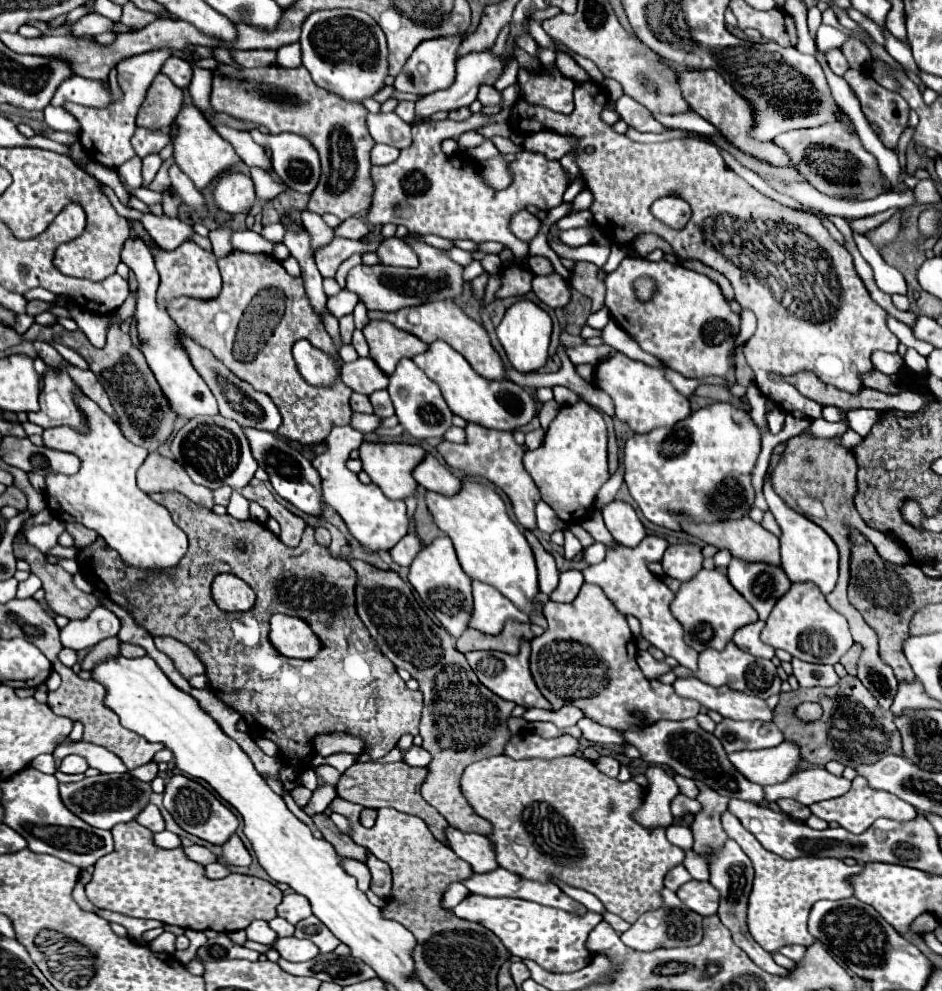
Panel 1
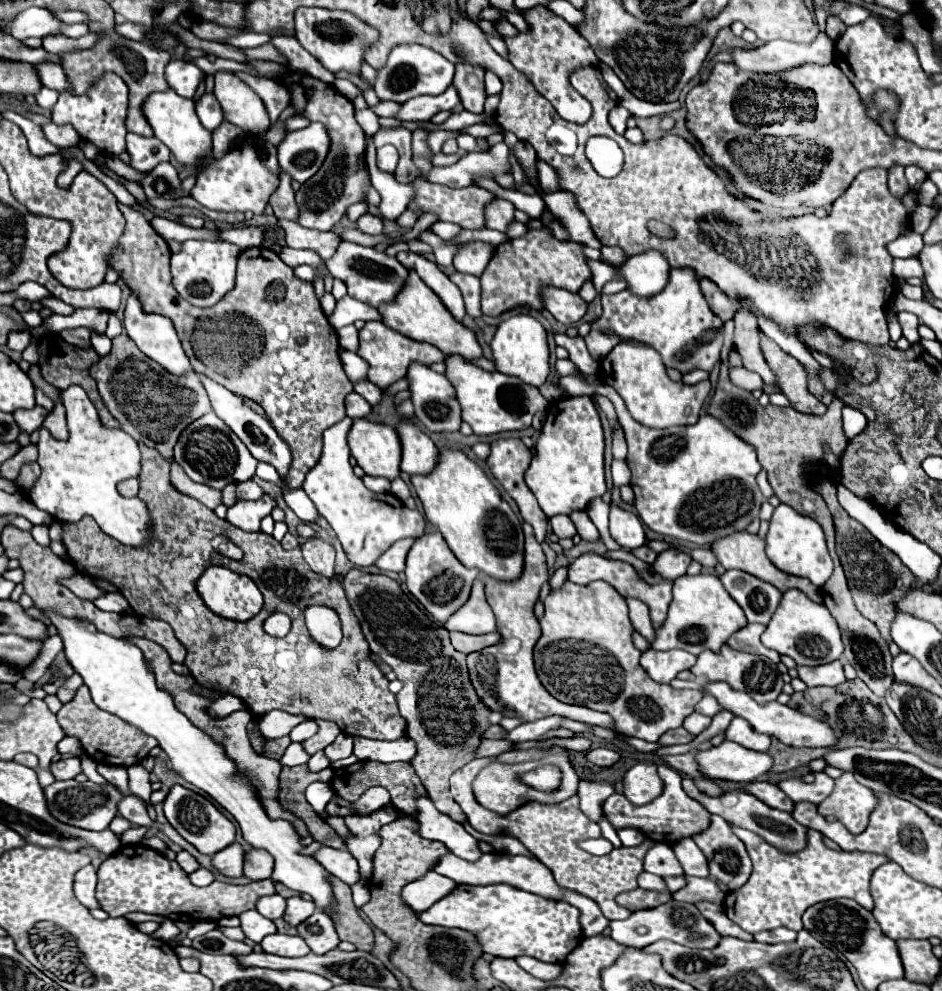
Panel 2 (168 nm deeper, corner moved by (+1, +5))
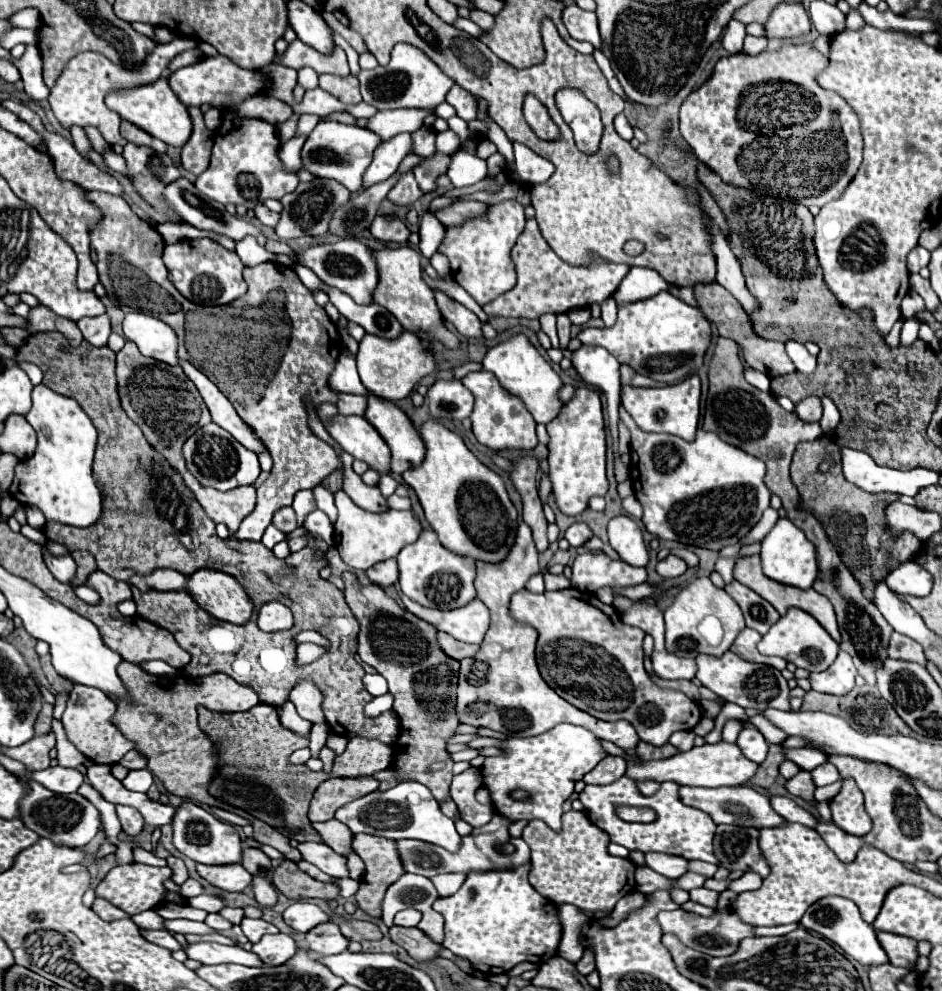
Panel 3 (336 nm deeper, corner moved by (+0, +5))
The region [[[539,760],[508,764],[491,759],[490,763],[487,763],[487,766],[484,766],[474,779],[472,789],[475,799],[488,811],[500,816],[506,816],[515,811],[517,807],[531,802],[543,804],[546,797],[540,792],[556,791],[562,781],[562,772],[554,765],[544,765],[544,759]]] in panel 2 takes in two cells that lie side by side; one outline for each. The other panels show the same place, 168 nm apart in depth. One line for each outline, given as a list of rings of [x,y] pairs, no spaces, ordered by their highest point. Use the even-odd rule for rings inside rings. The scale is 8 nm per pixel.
[[[491,759],[487,766],[484,766],[481,771],[478,772],[478,776],[474,779],[472,784],[473,793],[475,799],[479,801],[484,808],[488,811],[492,811],[500,816],[506,816],[512,811],[515,811],[517,807],[531,802],[544,803],[544,793],[531,789],[521,783],[520,777],[524,772],[531,771],[536,767],[544,765],[544,759],[539,759],[540,761],[528,761],[522,763],[502,763],[497,761],[497,759]]]
[[[542,765],[524,772],[520,777],[521,783],[531,789],[545,793],[552,793],[560,787],[562,781],[562,772],[554,765]]]

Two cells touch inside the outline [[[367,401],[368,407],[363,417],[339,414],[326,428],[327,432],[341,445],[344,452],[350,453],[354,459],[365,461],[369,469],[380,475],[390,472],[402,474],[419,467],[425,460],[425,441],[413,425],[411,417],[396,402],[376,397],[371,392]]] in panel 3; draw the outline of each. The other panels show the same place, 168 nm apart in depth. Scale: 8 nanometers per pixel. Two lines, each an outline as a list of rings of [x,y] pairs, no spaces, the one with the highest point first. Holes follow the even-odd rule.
[[[371,392],[367,396],[367,401],[368,407],[363,418],[379,431],[381,437],[391,448],[391,472],[402,474],[409,469],[419,467],[425,460],[425,441],[423,441],[418,428],[413,425],[414,421],[411,420],[411,417],[403,409],[400,409],[396,402],[376,397]]]
[[[339,414],[326,429],[344,452],[365,461],[369,469],[380,475],[390,474],[391,448],[367,419]]]

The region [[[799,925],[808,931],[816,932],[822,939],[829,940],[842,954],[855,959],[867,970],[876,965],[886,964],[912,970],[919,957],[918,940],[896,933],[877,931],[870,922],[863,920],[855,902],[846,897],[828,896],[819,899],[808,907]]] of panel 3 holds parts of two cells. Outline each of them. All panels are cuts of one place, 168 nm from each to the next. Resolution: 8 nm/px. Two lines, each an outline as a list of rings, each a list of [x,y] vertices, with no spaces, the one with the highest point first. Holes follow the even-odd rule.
[[[828,896],[819,899],[808,907],[799,925],[816,932],[822,939],[829,940],[842,954],[855,959],[867,970],[876,965],[890,964],[889,957],[877,937],[877,930],[870,922],[863,920],[855,902],[846,897]]]
[[[877,931],[877,937],[881,947],[885,949],[885,953],[889,957],[890,964],[895,967],[905,967],[905,969],[909,970],[915,967],[919,957],[919,953],[917,953],[918,940],[884,931]]]

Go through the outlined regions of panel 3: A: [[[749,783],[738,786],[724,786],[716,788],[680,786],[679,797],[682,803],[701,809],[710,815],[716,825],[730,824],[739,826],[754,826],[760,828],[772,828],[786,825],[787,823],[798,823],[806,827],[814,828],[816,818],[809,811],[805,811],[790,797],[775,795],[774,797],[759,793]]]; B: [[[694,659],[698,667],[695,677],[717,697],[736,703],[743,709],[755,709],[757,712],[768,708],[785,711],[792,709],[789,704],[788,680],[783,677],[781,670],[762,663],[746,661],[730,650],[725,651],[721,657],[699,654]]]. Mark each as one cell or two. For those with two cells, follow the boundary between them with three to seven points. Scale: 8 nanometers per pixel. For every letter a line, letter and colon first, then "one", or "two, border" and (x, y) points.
A: two, border (769, 798), (770, 806), (787, 822)
B: one

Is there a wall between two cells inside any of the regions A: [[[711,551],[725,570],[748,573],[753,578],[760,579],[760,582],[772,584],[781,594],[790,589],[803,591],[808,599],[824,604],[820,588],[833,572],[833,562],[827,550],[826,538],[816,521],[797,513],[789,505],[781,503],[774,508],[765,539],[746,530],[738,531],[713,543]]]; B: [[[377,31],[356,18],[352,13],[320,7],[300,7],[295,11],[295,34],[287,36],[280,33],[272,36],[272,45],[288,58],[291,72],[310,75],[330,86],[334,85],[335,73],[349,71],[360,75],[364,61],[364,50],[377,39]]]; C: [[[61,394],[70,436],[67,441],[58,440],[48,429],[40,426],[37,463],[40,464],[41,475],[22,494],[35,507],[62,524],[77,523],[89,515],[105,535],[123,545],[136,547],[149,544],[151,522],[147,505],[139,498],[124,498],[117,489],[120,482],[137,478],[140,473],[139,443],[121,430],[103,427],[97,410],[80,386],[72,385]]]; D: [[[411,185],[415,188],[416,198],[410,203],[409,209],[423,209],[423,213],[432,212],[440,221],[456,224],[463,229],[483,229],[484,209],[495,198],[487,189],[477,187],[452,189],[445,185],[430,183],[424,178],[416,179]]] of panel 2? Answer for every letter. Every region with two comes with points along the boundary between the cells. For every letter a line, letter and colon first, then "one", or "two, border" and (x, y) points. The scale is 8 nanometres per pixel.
A: two, border (765, 539), (765, 555), (777, 568), (785, 573), (807, 578), (819, 588)
B: two, border (294, 35), (294, 38), (303, 48), (334, 74)
C: one
D: one

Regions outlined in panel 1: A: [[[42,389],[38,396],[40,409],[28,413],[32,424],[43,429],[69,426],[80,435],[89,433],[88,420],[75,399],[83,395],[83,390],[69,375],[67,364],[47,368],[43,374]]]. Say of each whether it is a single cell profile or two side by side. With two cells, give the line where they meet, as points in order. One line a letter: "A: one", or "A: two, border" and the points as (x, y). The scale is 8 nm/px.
A: one

